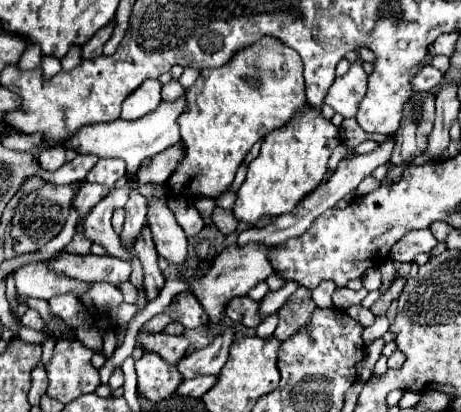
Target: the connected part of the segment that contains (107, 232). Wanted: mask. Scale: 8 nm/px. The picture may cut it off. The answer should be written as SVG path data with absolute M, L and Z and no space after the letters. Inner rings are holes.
M127 182L121 188L113 188L113 192L93 208L93 212L85 218L85 224L83 224L85 236L89 240L93 240L95 244L105 246L107 252L117 258L129 258L129 254L119 244L119 236L115 234L115 230L111 226L111 216L113 216L115 208L125 206L129 192L131 192L131 182Z

